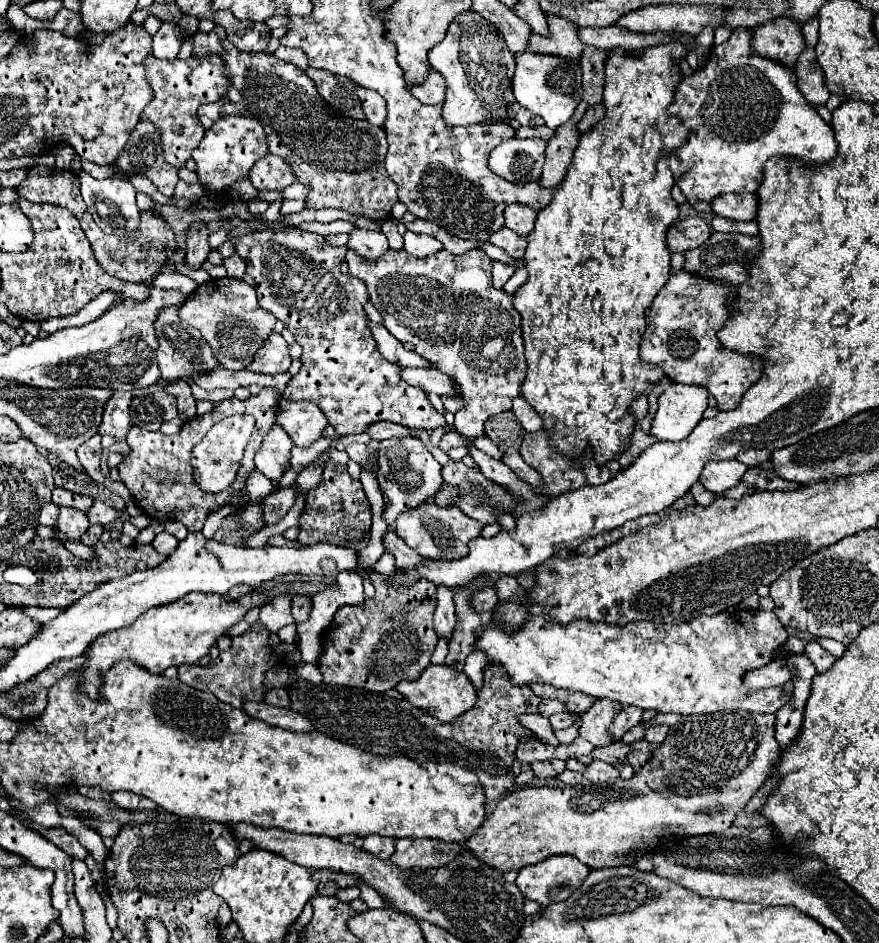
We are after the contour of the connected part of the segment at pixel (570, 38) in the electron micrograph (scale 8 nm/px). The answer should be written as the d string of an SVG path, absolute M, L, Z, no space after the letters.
M548 13L546 19L548 19L550 35L544 37L544 35L532 33L530 41L528 41L528 49L534 53L550 53L550 55L578 59L584 45L582 45L582 41L578 41L576 25L554 13Z

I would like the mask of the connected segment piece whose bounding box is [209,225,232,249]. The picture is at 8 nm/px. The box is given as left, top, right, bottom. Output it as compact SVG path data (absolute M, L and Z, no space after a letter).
M226 225L221 227L217 232L211 235L209 238L209 245L211 249L217 249L227 239L226 235L232 229L232 226Z

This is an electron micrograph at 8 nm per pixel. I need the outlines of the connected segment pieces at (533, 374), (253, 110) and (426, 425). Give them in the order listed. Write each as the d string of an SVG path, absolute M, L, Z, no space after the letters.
M674 39L670 43L652 45L652 47L644 49L640 55L630 55L622 47L612 49L608 53L606 73L604 73L606 75L604 77L606 79L604 81L604 99L602 99L602 105L606 107L606 115L590 131L586 131L578 137L578 145L574 149L572 163L566 171L566 177L556 187L556 193L554 193L550 205L538 211L536 227L526 237L528 247L526 247L524 261L526 261L526 269L530 273L530 279L514 293L514 305L522 315L522 337L524 337L526 361L528 361L528 375L526 375L526 381L522 383L520 395L544 417L544 429L548 429L552 433L554 445L566 457L578 457L586 445L592 445L594 457L598 457L598 465L602 465L602 461L618 459L620 453L628 447L628 439L630 439L634 425L636 425L634 417L626 413L626 409L630 407L630 401L642 393L650 393L652 385L662 381L662 377L664 377L664 373L658 365L646 363L640 359L638 349L640 349L640 341L642 341L642 329L646 329L644 309L650 305L650 301L654 299L654 293L658 293L658 289L668 281L668 275L670 275L670 255L672 253L670 253L668 243L666 243L666 233L668 233L670 225L680 215L678 203L670 195L670 191L674 187L674 175L668 169L668 159L676 149L680 149L688 141L688 135L690 135L690 129L682 123L682 119L672 113L676 87L682 81L680 63L686 57L688 49L690 47L686 47L686 43Z
M218 25L210 33L194 33L192 39L194 55L218 53L226 61L226 73L230 73L232 81L230 93L222 101L198 109L204 129L210 129L212 123L226 115L254 117L266 131L270 153L284 157L298 181L312 187L306 199L308 207L336 207L372 221L390 217L394 203L398 203L398 189L384 169L388 141L382 127L370 125L366 119L358 121L334 113L304 71L264 51L238 51Z
M292 229L286 233L262 231L248 233L236 243L236 253L248 261L246 273L256 281L254 289L258 293L258 301L262 309L270 311L276 319L280 319L294 335L294 339L302 345L302 369L298 375L290 379L284 389L284 399L288 401L312 401L322 407L328 415L330 425L338 435L358 435L364 433L372 423L392 421L412 429L436 429L448 427L444 415L440 415L426 397L426 391L420 387L408 385L400 377L398 365L386 361L368 327L368 315L364 305L368 303L366 283L356 277L348 277L340 273L340 263L344 261L346 247L332 247L318 233L308 233L300 229Z

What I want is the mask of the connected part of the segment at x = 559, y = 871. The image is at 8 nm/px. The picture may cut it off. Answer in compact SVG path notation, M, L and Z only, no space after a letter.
M552 855L540 863L522 867L516 885L526 899L538 901L546 907L550 903L566 901L576 893L578 885L582 885L590 871L592 869L576 861L576 857Z

